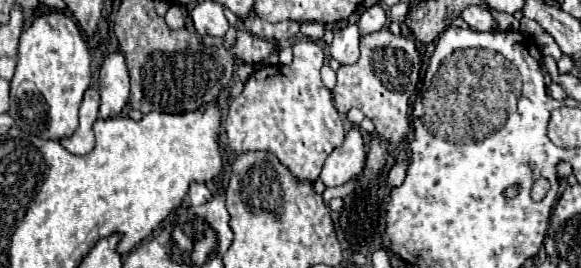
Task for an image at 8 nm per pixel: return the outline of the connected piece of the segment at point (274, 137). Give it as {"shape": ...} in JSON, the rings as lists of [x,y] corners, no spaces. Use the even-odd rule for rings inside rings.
{"shape":[[[304,38],[294,44],[294,62],[290,66],[260,66],[248,78],[242,94],[230,102],[224,122],[228,146],[234,154],[268,150],[292,170],[294,178],[316,180],[320,176],[324,160],[346,136],[342,118],[332,104],[332,94],[320,80],[322,64],[322,48]]]}

